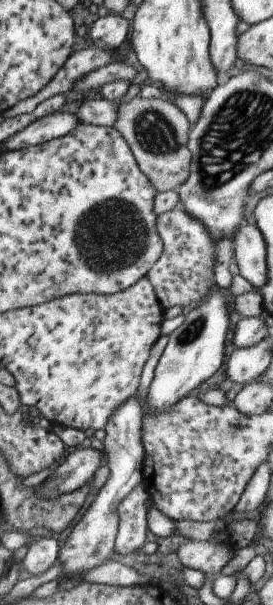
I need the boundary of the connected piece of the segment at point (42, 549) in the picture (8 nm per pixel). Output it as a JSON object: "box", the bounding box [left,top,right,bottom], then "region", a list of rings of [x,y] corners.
{"box":[20,537,60,575],"region":[[[40,537],[29,545],[24,559],[20,562],[23,574],[40,575],[58,561],[60,546],[53,537]]]}

